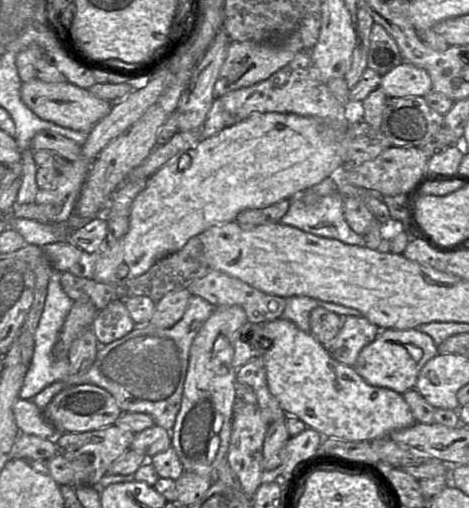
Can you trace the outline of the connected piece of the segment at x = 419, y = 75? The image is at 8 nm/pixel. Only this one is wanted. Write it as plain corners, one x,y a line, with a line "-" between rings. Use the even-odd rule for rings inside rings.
405,62
383,75
379,88
387,98
424,97
433,91
427,71

